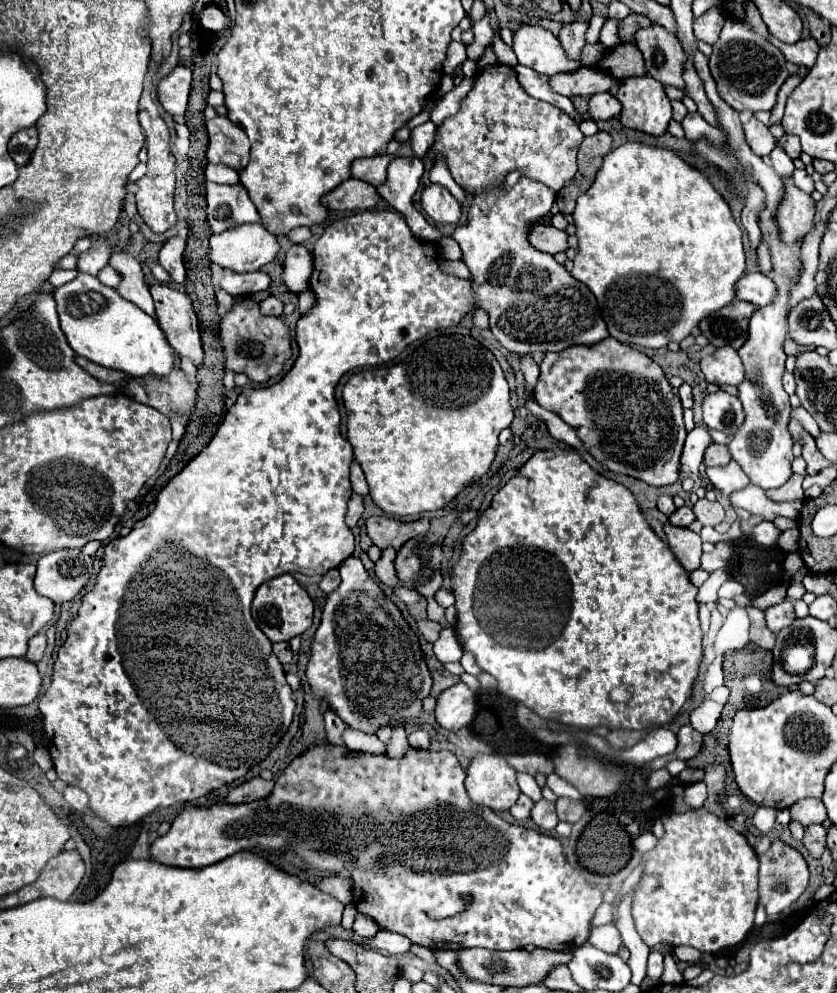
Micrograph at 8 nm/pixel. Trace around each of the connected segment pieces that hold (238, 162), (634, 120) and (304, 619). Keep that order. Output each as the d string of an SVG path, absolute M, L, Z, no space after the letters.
M226 116L206 120L205 126L208 130L208 162L226 164L236 170L248 164L250 142L240 126L232 124Z
M652 76L626 78L616 98L622 102L620 122L632 130L640 130L652 136L662 136L672 120L670 100L664 94L664 86Z
M290 574L276 576L260 584L252 602L252 616L258 628L270 638L270 642L284 642L294 636L300 636L312 624L312 612L314 604L308 592Z

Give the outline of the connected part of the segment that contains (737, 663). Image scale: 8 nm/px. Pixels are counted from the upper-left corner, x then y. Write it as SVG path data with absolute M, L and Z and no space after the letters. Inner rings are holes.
M748 644L740 650L728 650L724 654L724 680L730 688L728 702L738 702L738 708L762 708L784 694L788 688L780 688L772 682L772 652L756 644Z

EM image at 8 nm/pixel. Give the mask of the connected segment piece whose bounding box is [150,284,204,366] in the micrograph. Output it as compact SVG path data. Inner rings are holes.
M164 284L150 286L150 294L156 304L158 324L164 330L170 346L180 356L188 356L196 366L200 366L204 360L204 352L200 342L198 318L188 294L172 290Z

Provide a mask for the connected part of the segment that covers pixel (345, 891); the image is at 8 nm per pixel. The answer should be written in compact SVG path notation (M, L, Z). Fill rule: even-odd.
M330 876L330 878L324 878L324 880L316 882L316 886L322 892L328 892L330 896L336 896L342 904L348 904L352 900L352 880L350 878Z

